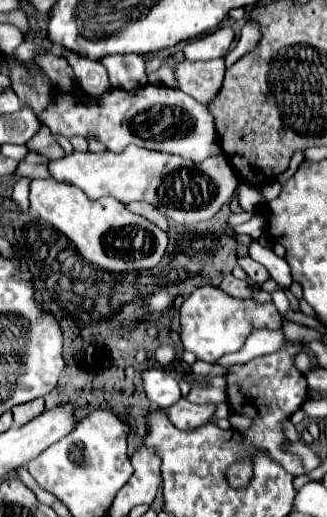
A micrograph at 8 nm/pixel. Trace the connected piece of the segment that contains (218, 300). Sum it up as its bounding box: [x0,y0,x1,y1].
[181,287,281,361]

